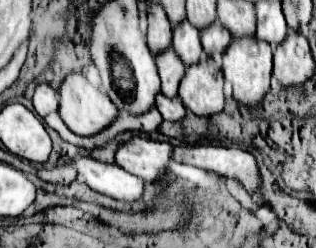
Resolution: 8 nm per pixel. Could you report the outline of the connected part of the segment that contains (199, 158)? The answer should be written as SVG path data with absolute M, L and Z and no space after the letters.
M180 145L174 147L174 161L194 165L206 171L214 171L224 177L232 177L242 183L242 187L252 197L262 197L260 169L252 153L242 149L214 147L214 145Z

